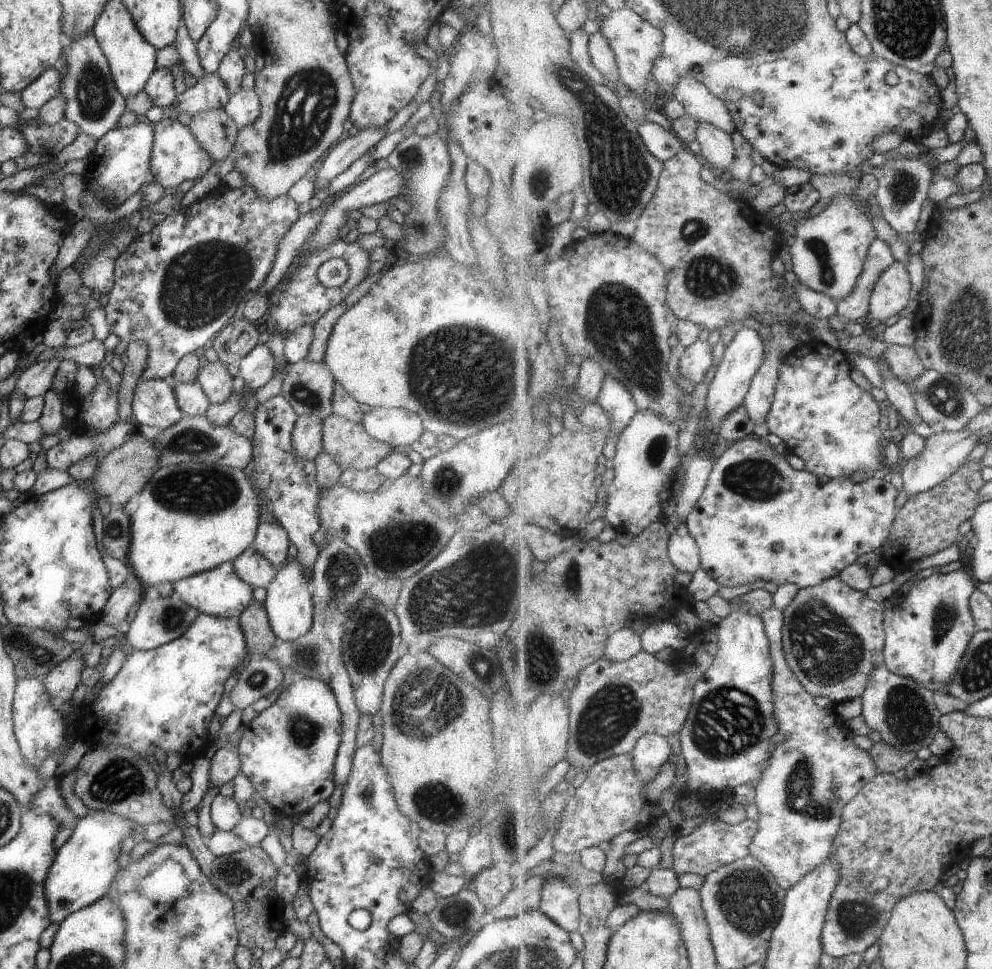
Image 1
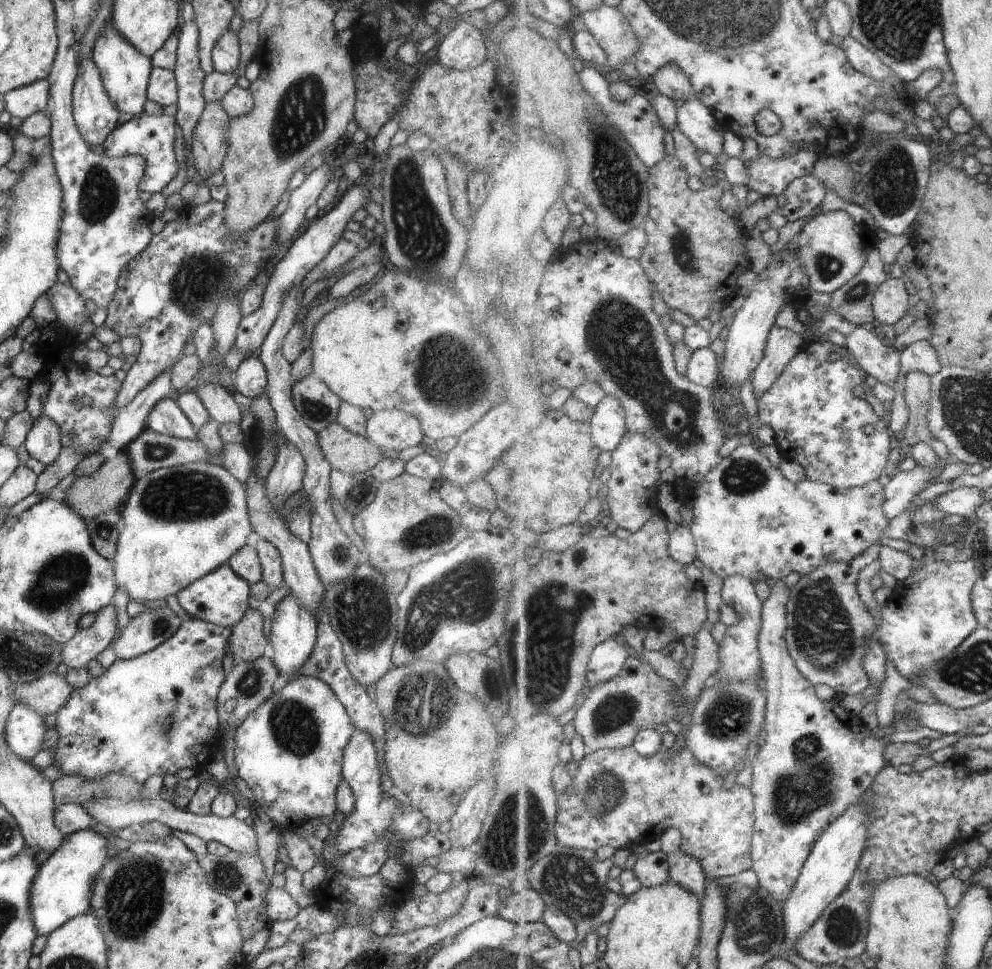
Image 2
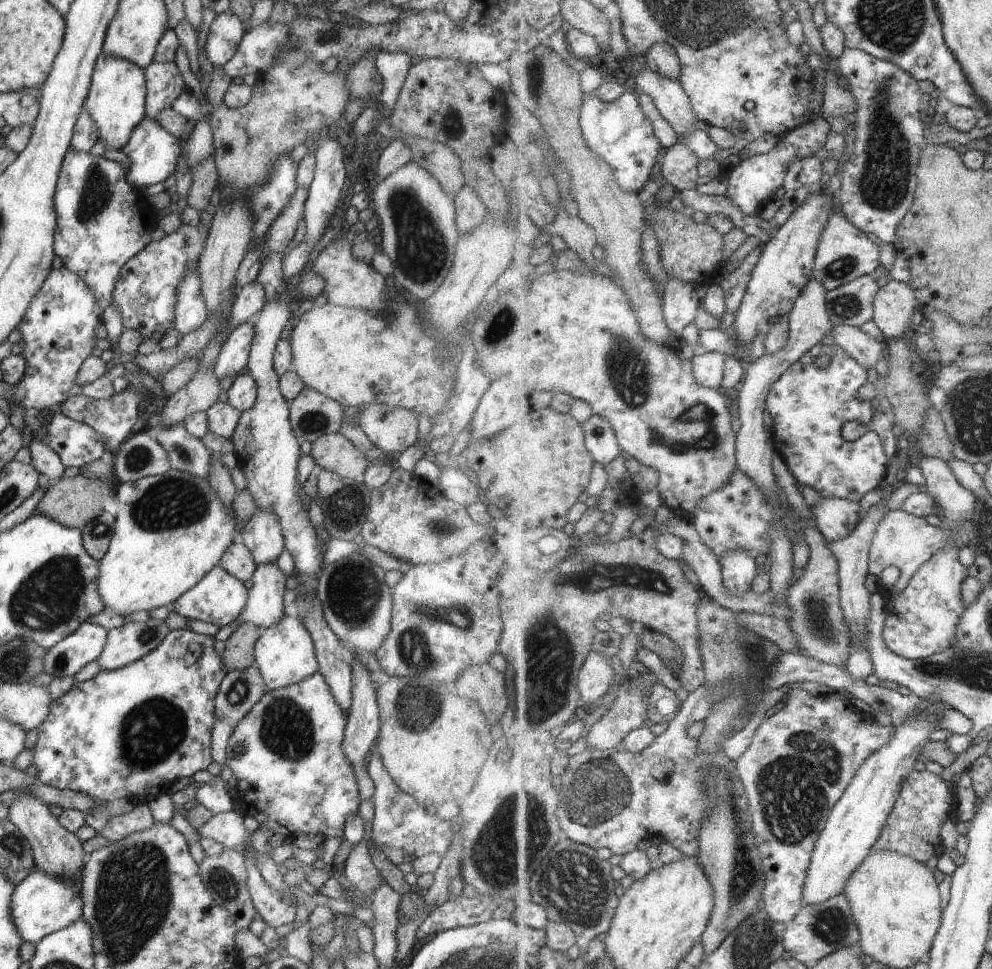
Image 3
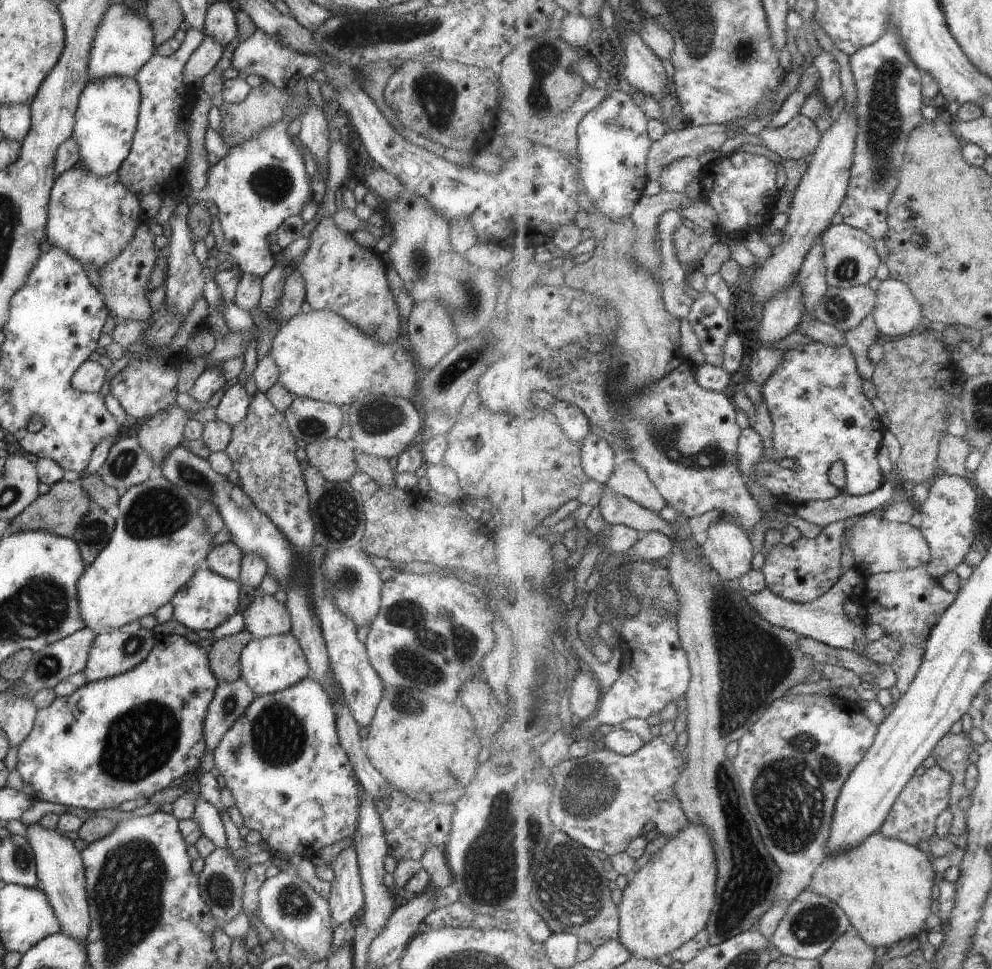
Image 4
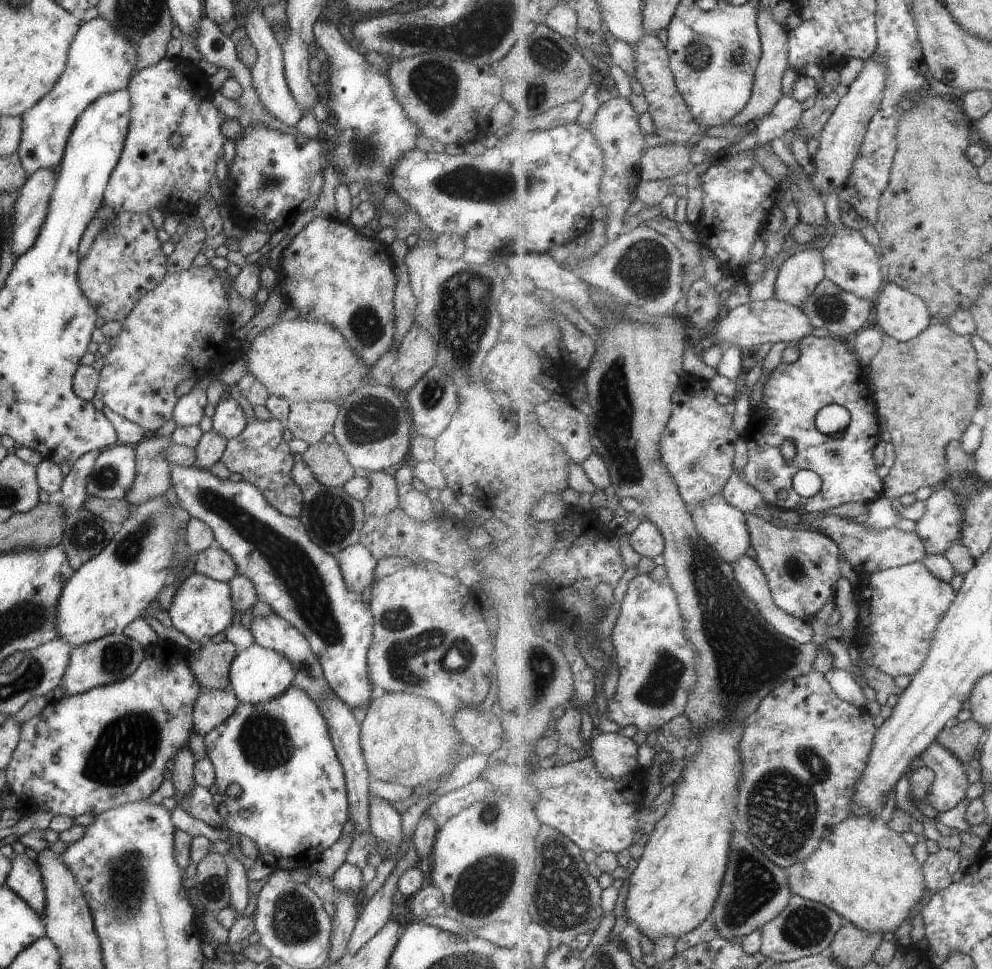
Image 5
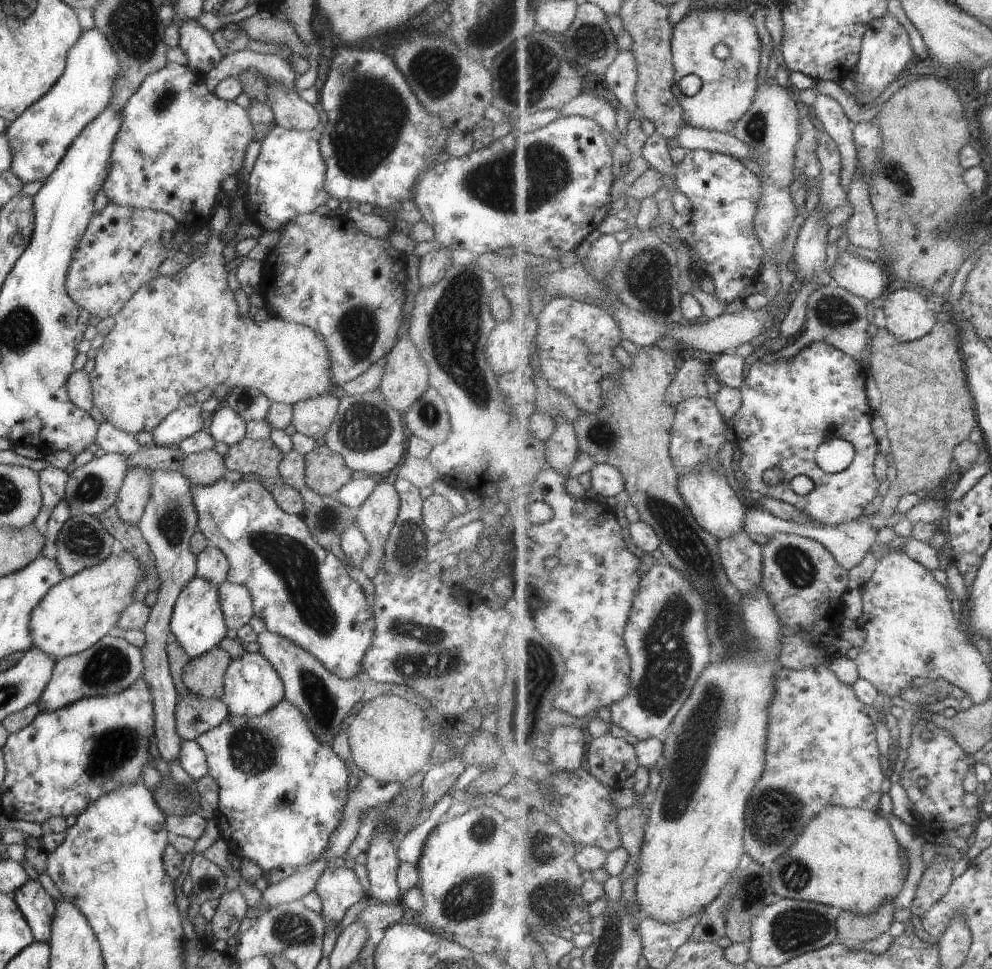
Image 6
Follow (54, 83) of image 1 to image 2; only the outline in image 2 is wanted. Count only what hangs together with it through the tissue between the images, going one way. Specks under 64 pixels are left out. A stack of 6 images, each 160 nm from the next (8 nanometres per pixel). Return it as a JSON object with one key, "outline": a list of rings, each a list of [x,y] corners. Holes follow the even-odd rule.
{"outline":[[[37,80],[1,94],[3,108],[11,117],[25,119],[45,108],[48,98],[48,82]]]}

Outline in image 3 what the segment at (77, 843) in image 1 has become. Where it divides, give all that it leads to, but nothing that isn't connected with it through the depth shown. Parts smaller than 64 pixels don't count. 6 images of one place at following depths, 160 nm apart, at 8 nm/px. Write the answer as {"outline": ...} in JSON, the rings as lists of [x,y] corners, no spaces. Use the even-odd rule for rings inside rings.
{"outline":[[[37,870],[25,876],[17,886],[13,886],[9,906],[11,906],[11,922],[15,926],[15,934],[19,934],[21,942],[37,943],[43,936],[60,930],[71,922],[81,919],[82,903],[79,898],[80,882],[47,876]]]}

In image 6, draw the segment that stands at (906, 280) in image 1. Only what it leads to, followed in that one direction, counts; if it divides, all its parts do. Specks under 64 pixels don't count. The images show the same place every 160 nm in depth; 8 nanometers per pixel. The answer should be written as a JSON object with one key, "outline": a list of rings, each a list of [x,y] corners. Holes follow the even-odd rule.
{"outline":[[[908,289],[893,291],[881,304],[885,328],[902,343],[927,336],[937,323],[935,311],[930,308],[931,301],[924,298],[923,292]]]}

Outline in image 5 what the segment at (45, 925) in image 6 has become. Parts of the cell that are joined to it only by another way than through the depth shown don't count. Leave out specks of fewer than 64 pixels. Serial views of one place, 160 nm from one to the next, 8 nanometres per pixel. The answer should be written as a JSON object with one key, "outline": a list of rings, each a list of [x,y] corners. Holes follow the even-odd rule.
{"outline":[[[15,854],[4,885],[21,897],[33,910],[42,915],[44,907],[44,886],[39,867],[27,855]]]}

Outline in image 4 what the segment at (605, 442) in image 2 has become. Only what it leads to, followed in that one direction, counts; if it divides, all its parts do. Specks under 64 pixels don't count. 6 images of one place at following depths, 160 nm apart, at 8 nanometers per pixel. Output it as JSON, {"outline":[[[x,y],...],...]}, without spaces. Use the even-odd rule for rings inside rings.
{"outline":[[[590,430],[582,442],[582,463],[591,479],[606,485],[615,472],[619,457],[613,453],[611,443]]]}

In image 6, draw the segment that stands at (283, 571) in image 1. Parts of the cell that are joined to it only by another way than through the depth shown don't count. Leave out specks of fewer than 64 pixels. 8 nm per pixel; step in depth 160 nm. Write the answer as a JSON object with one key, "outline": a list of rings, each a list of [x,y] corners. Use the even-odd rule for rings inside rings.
{"outline":[[[259,651],[243,653],[231,659],[224,670],[223,694],[220,699],[227,705],[228,714],[259,716],[284,698],[284,686],[271,663]]]}

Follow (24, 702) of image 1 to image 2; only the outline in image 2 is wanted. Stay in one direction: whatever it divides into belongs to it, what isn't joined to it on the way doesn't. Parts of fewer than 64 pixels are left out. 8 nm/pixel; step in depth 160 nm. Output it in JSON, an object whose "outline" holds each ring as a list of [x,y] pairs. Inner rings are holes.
{"outline":[[[17,702],[7,714],[3,726],[3,742],[7,750],[11,750],[11,754],[30,762],[31,758],[41,751],[41,743],[47,730],[35,710]]]}

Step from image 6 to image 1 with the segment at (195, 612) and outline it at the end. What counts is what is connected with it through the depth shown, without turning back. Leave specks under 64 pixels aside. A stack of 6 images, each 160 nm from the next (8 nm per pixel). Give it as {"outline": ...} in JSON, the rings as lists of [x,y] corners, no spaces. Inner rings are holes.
{"outline":[[[226,561],[209,570],[181,578],[172,584],[173,592],[185,602],[185,606],[195,608],[196,613],[203,613],[219,618],[238,619],[245,606],[252,601],[253,588],[242,582],[233,570],[232,562]]]}

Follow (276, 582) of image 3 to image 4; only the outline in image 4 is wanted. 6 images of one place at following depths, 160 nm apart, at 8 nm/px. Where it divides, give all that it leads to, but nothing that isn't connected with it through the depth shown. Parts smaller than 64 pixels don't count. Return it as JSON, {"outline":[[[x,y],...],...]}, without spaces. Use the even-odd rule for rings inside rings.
{"outline":[[[256,589],[253,600],[247,605],[241,616],[244,620],[244,629],[255,639],[290,632],[290,616],[285,604],[279,603],[274,595],[263,594]]]}

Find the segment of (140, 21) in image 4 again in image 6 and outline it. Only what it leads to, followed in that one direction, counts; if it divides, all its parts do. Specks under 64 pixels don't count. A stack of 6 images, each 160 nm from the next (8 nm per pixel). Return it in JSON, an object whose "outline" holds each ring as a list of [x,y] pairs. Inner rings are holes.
{"outline":[[[97,27],[81,32],[67,50],[63,72],[55,84],[7,126],[12,154],[9,169],[24,185],[51,174],[75,135],[108,104],[118,72],[118,58],[105,35]]]}

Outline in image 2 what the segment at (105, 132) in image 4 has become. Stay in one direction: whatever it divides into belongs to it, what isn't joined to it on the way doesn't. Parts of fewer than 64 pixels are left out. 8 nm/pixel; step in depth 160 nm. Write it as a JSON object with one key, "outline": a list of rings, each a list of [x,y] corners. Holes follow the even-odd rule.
{"outline":[[[111,21],[105,22],[99,38],[95,40],[91,62],[95,64],[97,72],[99,72],[99,80],[101,86],[109,98],[109,102],[117,108],[117,112],[130,114],[132,117],[139,116],[143,113],[143,105],[146,101],[146,87],[148,84],[150,72],[150,58],[145,58],[143,54],[139,54],[113,26]]]}

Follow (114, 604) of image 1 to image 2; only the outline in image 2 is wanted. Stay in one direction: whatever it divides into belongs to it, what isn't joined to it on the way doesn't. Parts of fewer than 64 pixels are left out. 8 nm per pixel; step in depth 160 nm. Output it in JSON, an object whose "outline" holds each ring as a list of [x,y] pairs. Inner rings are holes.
{"outline":[[[103,606],[96,613],[95,620],[91,626],[78,630],[69,640],[63,644],[61,650],[61,663],[68,669],[79,669],[95,659],[97,654],[107,648],[117,631],[116,610],[111,606]]]}

